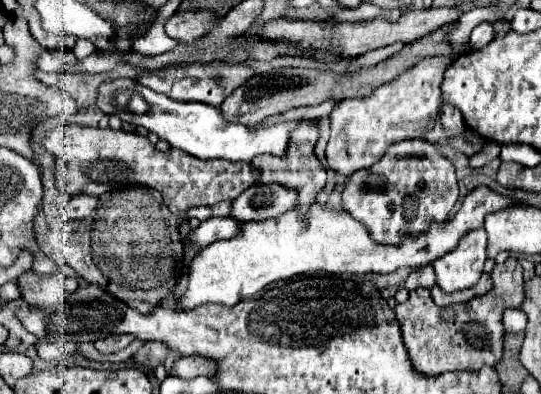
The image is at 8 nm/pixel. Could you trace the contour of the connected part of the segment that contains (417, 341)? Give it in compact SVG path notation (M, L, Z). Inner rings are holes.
M508 258L504 264L496 264L490 274L492 280L498 280L492 292L476 296L464 304L440 308L434 304L426 288L416 288L410 292L404 304L396 306L396 318L400 322L404 346L418 374L436 378L444 372L476 372L482 366L496 366L502 360L506 334L502 314L508 308L520 308L520 304L524 302L524 276L522 266L516 258Z

